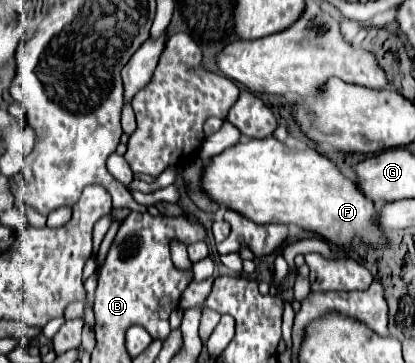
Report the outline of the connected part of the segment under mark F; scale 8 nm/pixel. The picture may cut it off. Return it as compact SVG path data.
M274 137L244 139L214 155L202 169L202 191L218 205L232 209L254 223L284 223L314 231L338 245L350 243L356 233L374 247L386 243L376 223L376 207L366 199L354 181L346 179L338 167L314 149L298 151Z

